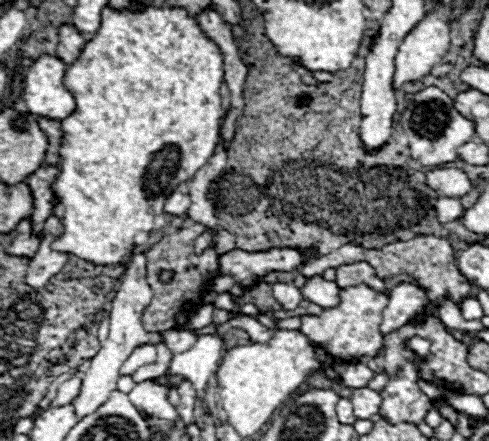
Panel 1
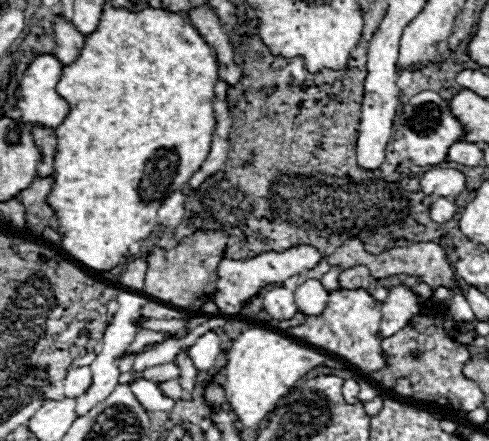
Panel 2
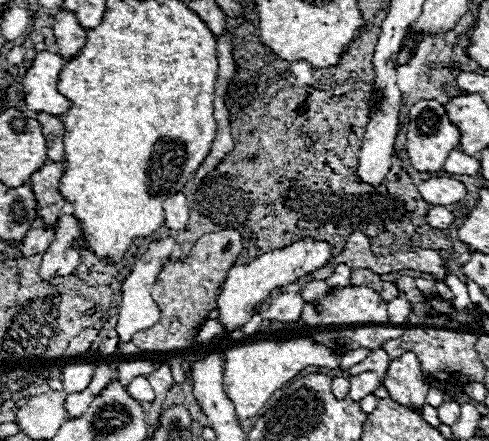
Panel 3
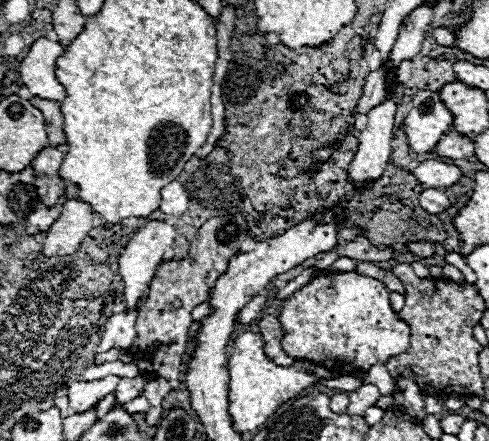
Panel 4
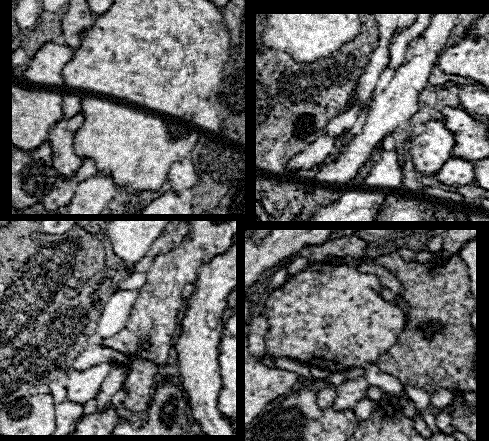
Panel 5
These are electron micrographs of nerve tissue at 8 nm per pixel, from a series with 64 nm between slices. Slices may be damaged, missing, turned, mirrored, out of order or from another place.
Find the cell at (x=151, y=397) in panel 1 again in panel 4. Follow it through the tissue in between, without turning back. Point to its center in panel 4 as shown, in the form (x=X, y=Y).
(x=138, y=405)

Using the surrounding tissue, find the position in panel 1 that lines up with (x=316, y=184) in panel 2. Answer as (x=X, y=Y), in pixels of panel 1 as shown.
(x=320, y=175)

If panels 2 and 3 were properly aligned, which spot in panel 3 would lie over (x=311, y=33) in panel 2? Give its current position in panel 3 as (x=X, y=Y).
(x=313, y=38)

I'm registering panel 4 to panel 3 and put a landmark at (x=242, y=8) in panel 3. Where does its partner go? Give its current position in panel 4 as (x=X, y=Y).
(x=242, y=2)

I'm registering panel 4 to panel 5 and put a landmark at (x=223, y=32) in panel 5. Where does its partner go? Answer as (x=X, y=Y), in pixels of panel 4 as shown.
(x=213, y=32)

